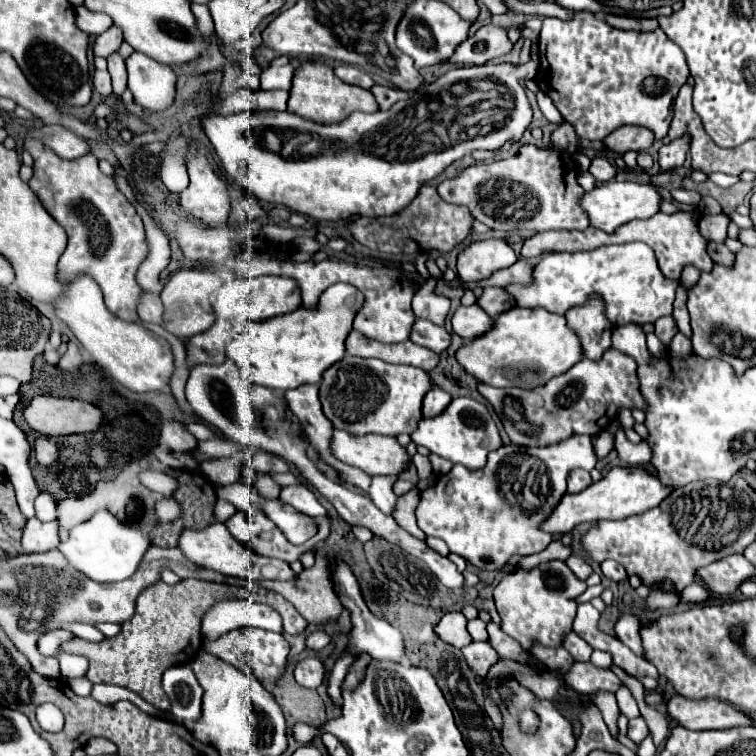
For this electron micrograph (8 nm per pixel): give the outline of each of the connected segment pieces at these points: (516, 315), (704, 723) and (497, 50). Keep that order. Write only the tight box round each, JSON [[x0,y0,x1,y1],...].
[[457,307,583,389],[669,695,755,731],[449,25,511,65]]

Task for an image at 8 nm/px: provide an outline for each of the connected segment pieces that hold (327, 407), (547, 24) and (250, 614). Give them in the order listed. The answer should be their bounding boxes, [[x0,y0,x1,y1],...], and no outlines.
[[321,355,433,435],[535,13,689,141],[203,599,283,635]]

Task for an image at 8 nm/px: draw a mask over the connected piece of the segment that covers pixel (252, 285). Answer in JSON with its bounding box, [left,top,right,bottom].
[211,277,301,321]

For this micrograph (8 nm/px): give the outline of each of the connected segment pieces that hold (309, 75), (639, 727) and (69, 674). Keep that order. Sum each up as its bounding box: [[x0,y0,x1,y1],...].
[[287,63,379,123],[629,715,649,743],[59,653,87,679]]

